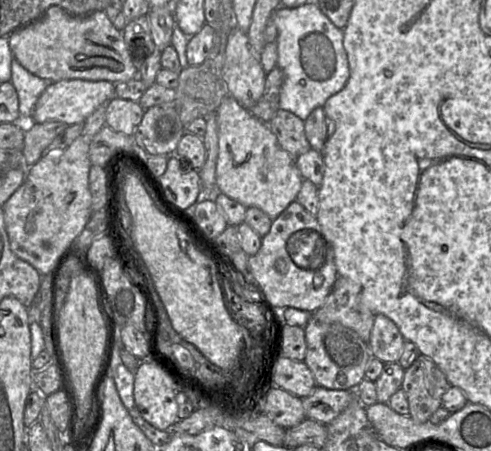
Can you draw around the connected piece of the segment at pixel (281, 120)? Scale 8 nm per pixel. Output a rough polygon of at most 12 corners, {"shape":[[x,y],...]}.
{"shape":[[279,109],[268,123],[293,158],[311,149],[305,122]]}

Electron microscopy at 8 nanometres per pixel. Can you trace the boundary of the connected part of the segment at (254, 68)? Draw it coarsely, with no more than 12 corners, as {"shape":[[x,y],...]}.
{"shape":[[239,27],[228,37],[223,79],[246,109],[263,95],[266,72]]}

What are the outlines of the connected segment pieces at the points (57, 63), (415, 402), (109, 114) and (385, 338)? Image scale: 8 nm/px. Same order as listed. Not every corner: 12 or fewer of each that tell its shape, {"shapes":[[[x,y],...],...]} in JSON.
{"shapes":[[[50,6],[7,37],[47,82],[138,77],[105,11]],[[420,354],[401,386],[411,418],[429,421],[450,383]],[[115,96],[105,123],[132,136],[144,112],[138,102]],[[376,314],[369,339],[373,356],[398,362],[404,342],[397,325]]]}

